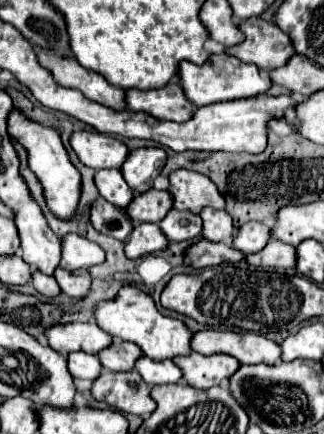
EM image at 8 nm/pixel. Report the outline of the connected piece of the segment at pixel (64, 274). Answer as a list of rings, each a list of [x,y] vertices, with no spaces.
[[[60,267],[60,269],[56,269],[54,277],[60,285],[60,291],[74,299],[84,297],[86,291],[90,289],[90,275],[86,269],[76,269],[76,273],[68,273],[66,269]]]

